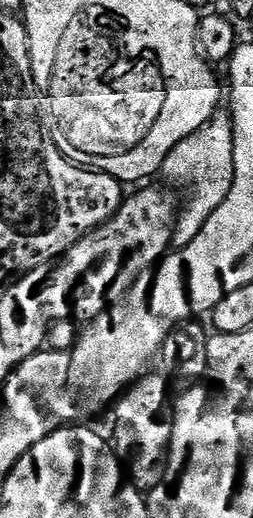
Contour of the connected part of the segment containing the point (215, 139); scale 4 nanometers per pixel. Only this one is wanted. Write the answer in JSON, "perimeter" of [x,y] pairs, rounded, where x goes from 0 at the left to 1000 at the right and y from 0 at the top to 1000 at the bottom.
{"perimeter":[[[854,218],[763,261],[723,268],[648,303],[640,338],[711,361],[759,361],[763,376],[743,392],[743,407],[708,409],[688,440],[692,475],[719,479],[751,473],[767,458],[783,458],[830,411],[846,411],[846,403],[862,403],[862,396],[893,388],[893,373],[909,373],[909,357],[925,349],[925,264],[913,228],[897,220]]]}

